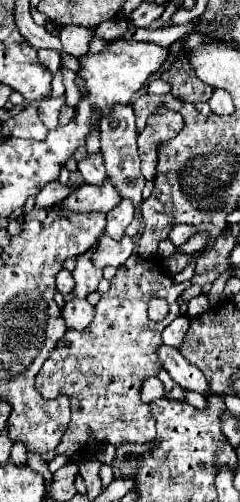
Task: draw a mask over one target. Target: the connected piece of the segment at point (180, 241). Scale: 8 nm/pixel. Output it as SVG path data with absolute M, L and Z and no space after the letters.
M176 225L176 227L170 231L170 241L172 241L174 245L184 245L192 235L194 235L192 227L188 227L188 225Z

